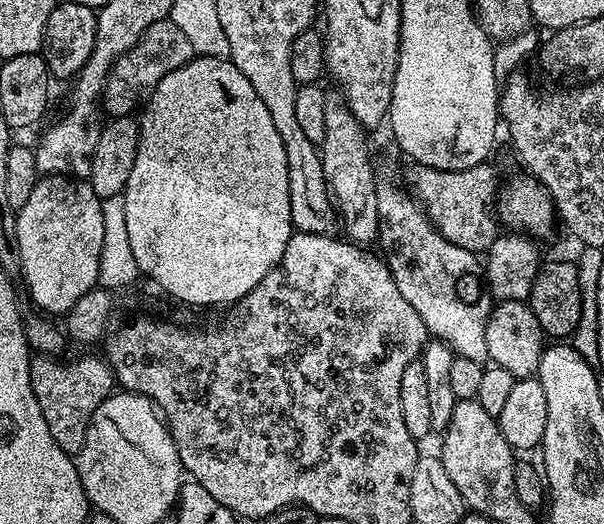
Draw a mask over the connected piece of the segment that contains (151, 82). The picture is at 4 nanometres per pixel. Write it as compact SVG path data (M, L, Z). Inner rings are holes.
M166 19L159 23L151 23L151 27L147 27L139 43L135 43L135 47L124 53L109 70L103 94L104 112L110 118L130 116L134 112L133 108L136 110L149 100L155 87L159 87L159 79L163 79L163 75L183 67L188 61L193 60L194 56L187 35L183 35L183 31L179 31L179 27L175 27L173 21Z

